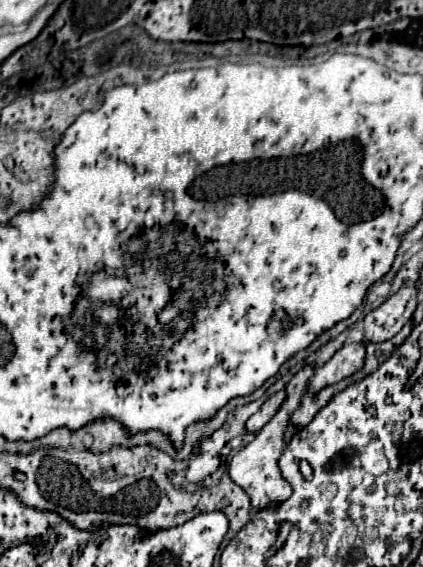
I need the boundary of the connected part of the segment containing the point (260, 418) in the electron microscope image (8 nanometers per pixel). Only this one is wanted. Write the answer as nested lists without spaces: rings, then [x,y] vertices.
[[[278,391],[276,395],[272,395],[272,397],[246,421],[246,431],[248,431],[248,433],[258,433],[258,431],[274,417],[274,413],[276,413],[278,407],[282,405],[284,397],[286,397],[286,391]]]

